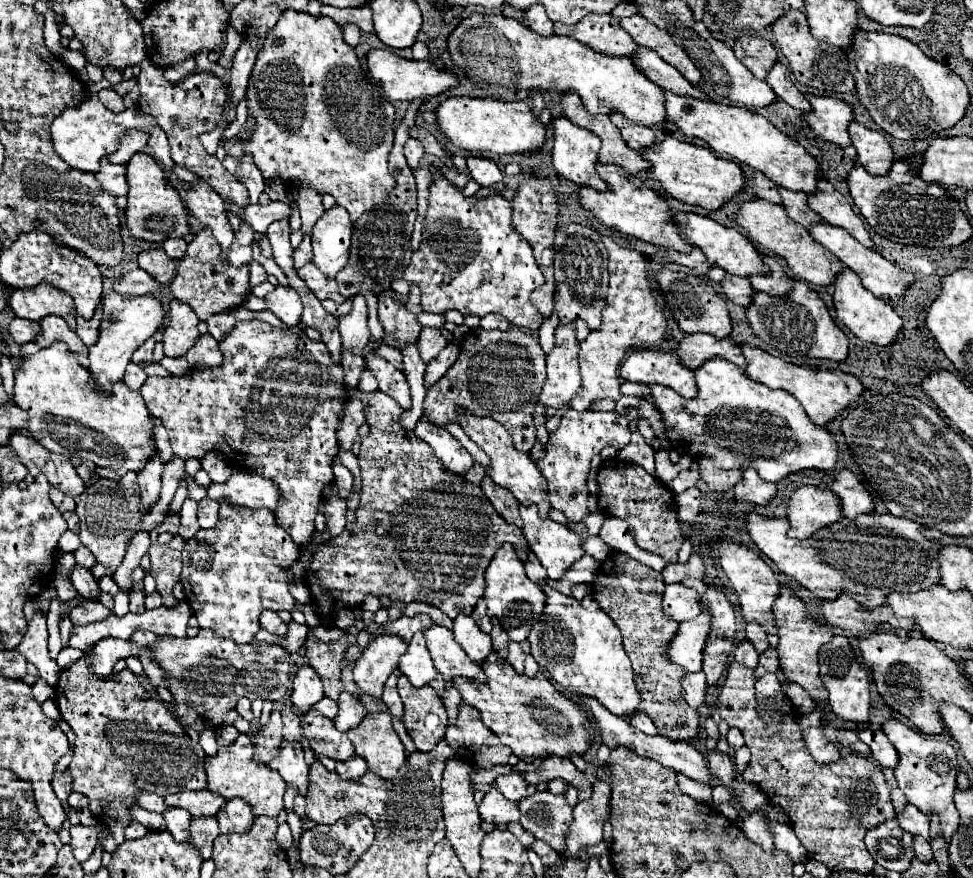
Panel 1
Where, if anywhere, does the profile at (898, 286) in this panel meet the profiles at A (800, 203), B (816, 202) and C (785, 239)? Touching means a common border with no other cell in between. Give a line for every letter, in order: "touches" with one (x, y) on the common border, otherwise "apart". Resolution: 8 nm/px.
A: touches (814, 224)
B: touches (850, 234)
C: touches (826, 249)

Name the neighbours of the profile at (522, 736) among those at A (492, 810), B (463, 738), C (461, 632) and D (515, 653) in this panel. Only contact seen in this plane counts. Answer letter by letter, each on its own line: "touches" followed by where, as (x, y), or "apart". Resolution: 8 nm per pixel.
A: apart
B: touches (486, 725)
C: touches (486, 658)
D: touches (513, 667)

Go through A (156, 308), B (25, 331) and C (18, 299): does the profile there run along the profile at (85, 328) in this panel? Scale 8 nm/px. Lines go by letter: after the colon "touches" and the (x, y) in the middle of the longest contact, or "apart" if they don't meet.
A: touches (99, 327)
B: apart
C: touches (75, 322)

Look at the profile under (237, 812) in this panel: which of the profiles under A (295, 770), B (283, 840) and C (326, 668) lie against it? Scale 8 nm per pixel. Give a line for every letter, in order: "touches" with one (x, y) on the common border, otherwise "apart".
A: apart
B: apart
C: apart

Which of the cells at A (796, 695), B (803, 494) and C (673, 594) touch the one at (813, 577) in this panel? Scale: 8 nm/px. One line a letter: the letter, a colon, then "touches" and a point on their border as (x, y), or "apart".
A: apart
B: touches (809, 537)
C: apart

